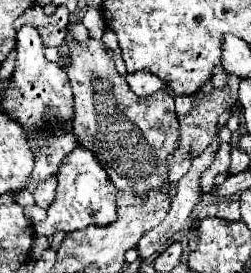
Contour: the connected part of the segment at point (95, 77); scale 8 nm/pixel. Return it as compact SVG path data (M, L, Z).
M89 40L87 44L79 44L79 42L67 44L65 62L67 62L67 76L71 80L73 98L75 98L75 118L71 126L77 144L93 152L93 156L105 168L109 180L117 190L129 188L137 192L137 196L145 196L145 192L151 188L163 188L169 174L167 156L173 154L179 146L179 120L175 114L173 98L163 90L153 92L149 96L137 96L135 92L131 92L125 78L121 78L115 70L113 50L105 48L101 40Z

